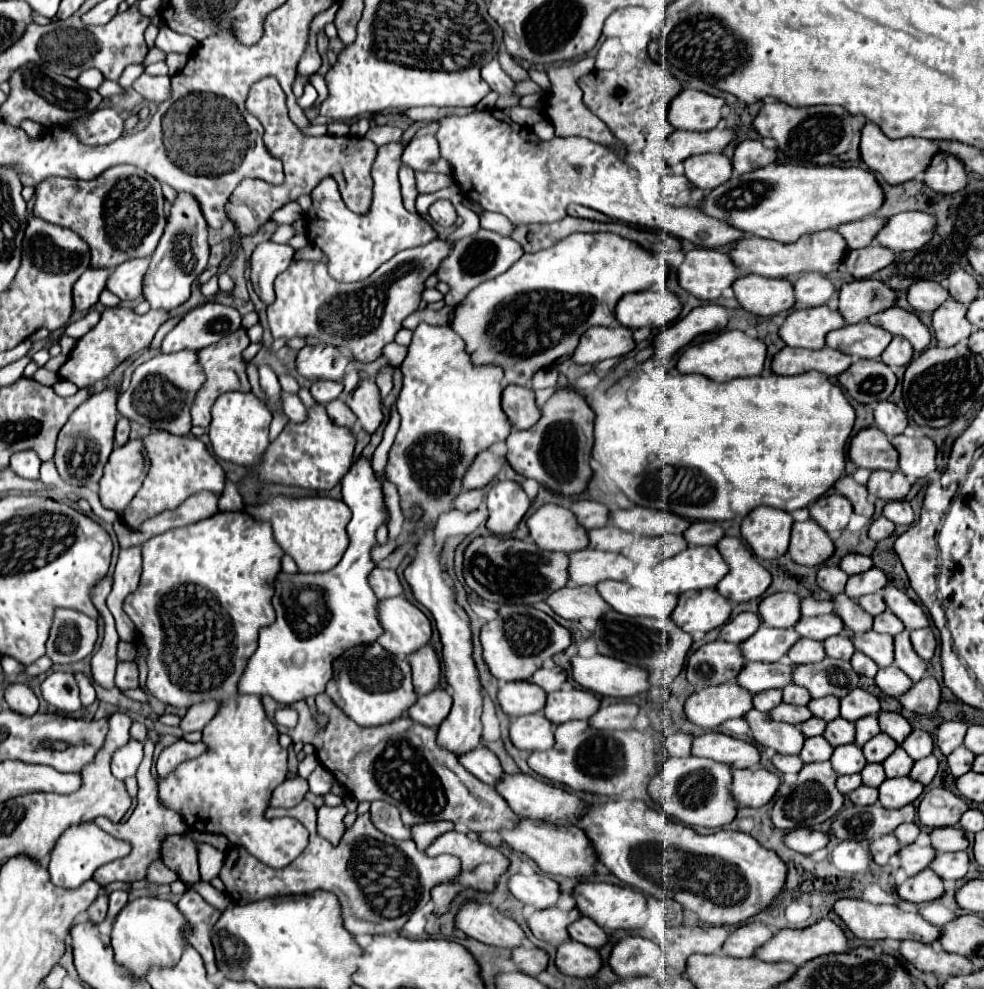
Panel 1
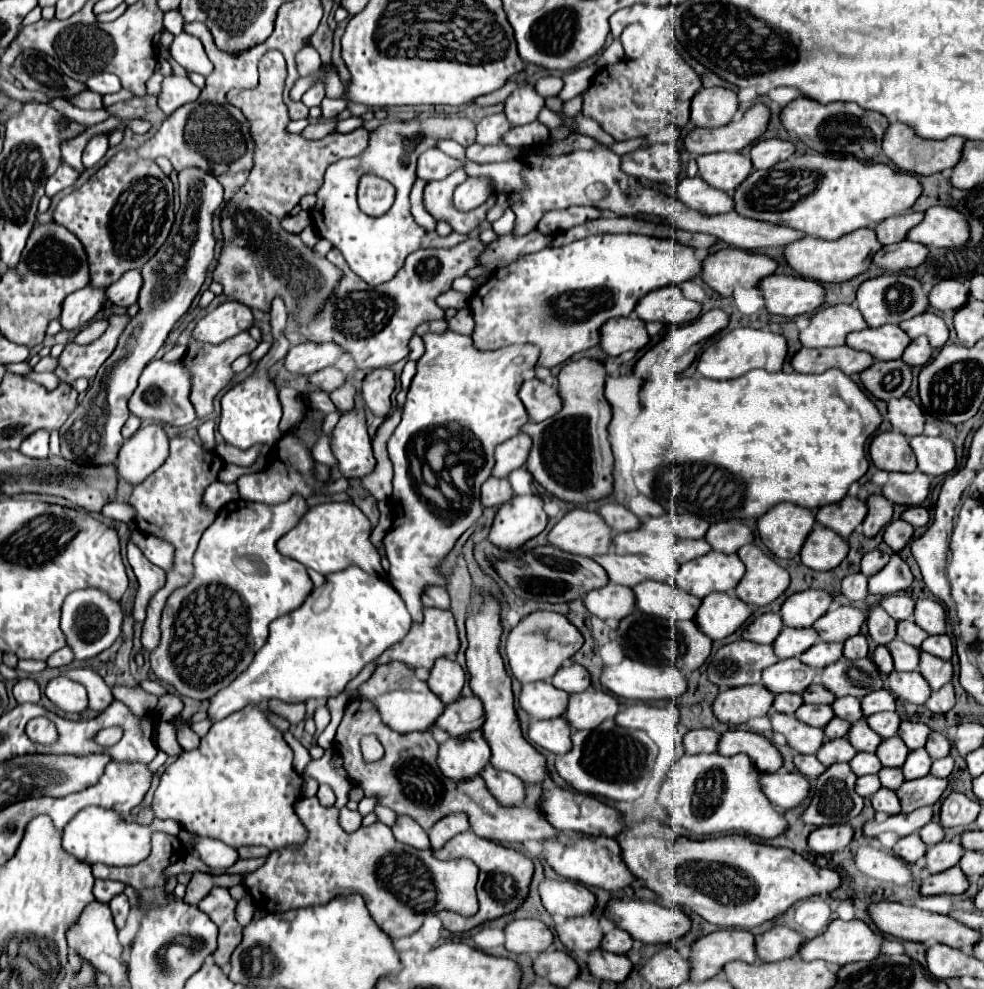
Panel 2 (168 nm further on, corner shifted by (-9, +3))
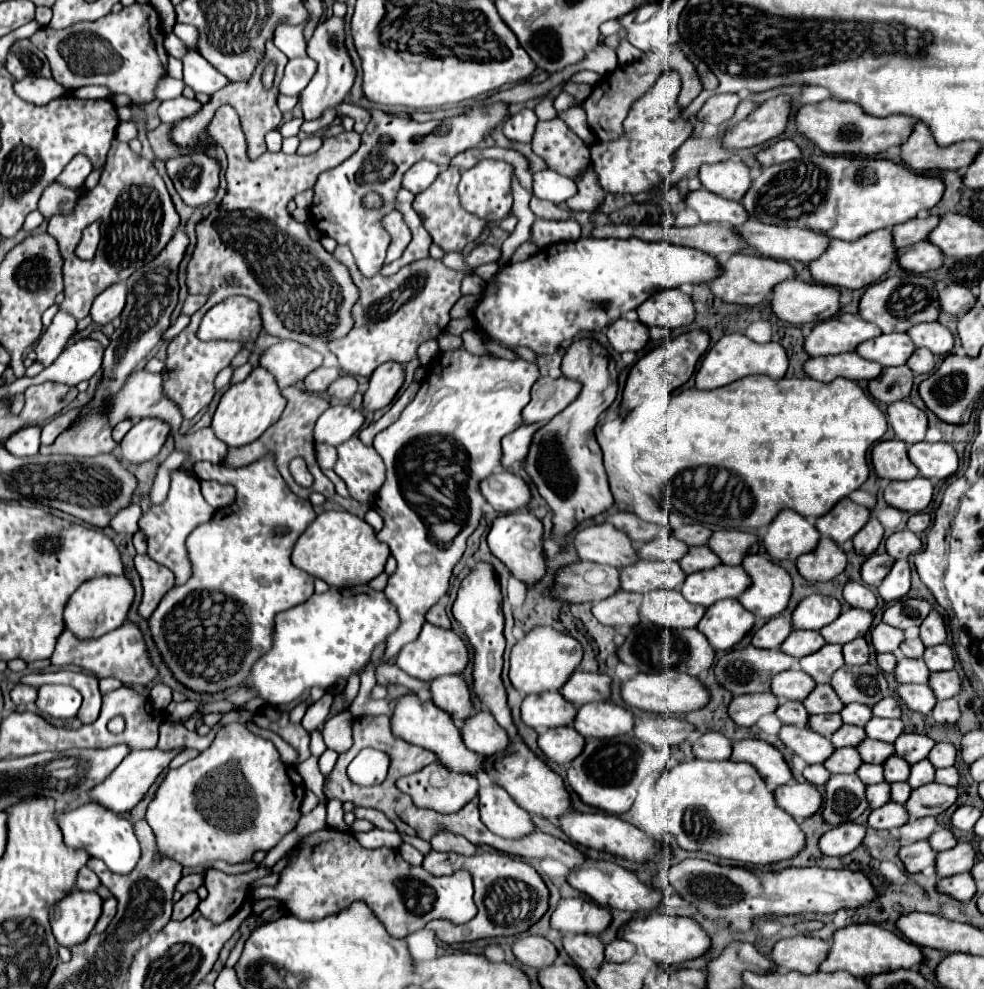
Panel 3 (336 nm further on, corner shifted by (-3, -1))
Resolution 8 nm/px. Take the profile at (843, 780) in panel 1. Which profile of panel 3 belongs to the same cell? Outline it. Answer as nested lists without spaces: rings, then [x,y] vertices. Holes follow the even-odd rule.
[[[881,782],[881,784],[873,784],[873,786],[867,786],[867,800],[869,800],[869,806],[875,810],[879,806],[883,806],[885,802],[889,802],[889,782]]]

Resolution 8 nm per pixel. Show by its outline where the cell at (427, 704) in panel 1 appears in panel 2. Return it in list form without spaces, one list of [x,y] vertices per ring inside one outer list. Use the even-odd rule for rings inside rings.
[[[461,696],[447,704],[435,720],[435,726],[445,730],[449,736],[465,736],[467,732],[483,726],[483,704],[477,696]]]

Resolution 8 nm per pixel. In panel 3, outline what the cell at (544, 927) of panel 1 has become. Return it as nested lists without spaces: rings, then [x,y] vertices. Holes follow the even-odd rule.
[[[575,934],[575,936],[565,936],[563,946],[567,954],[573,958],[573,962],[589,972],[599,970],[603,966],[603,942],[597,936],[591,934]]]

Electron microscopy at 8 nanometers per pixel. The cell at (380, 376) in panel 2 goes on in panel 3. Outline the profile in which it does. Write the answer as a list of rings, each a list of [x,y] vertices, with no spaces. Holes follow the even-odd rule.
[[[399,362],[381,364],[369,378],[369,388],[363,396],[363,406],[371,412],[385,408],[397,396],[405,382],[405,366]]]

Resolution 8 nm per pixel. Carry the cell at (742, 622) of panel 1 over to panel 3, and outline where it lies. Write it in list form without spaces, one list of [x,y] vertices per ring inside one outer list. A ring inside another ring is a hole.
[[[777,616],[777,618],[771,618],[765,626],[761,626],[753,634],[751,644],[757,646],[757,648],[779,648],[791,632],[793,632],[791,620],[787,620],[783,616]]]

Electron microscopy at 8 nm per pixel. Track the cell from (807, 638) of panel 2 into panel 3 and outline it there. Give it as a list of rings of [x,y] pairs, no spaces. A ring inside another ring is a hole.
[[[793,630],[793,634],[783,642],[781,650],[795,658],[809,656],[825,646],[825,638],[815,630]]]

